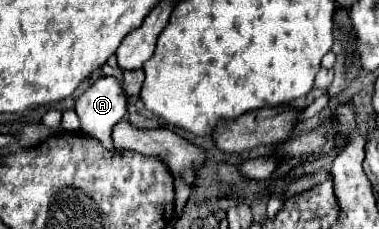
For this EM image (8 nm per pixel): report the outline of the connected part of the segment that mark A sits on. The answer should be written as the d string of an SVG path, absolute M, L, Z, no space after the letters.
M99 77L75 103L81 119L81 129L99 139L105 147L111 145L111 129L127 113L127 97L117 77Z

